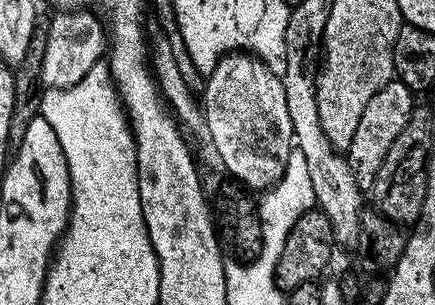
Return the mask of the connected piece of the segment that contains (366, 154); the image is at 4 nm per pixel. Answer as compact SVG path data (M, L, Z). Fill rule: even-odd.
M394 80L383 84L383 88L379 88L379 92L371 96L367 108L363 108L363 117L355 128L355 136L351 136L351 144L343 154L350 166L350 174L355 176L362 192L372 191L375 176L379 176L379 168L383 168L383 160L387 160L391 144L395 144L399 132L407 128L407 120L411 120L415 109L413 98L415 98L414 91L407 89L402 82Z

